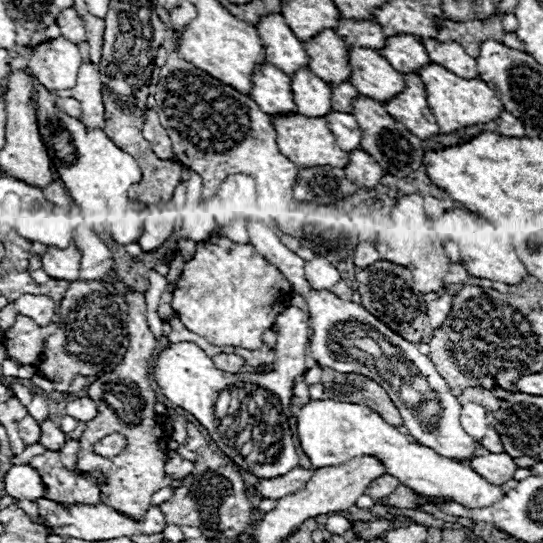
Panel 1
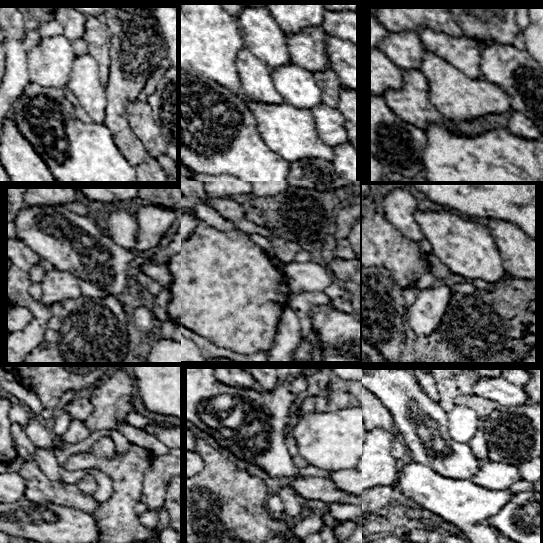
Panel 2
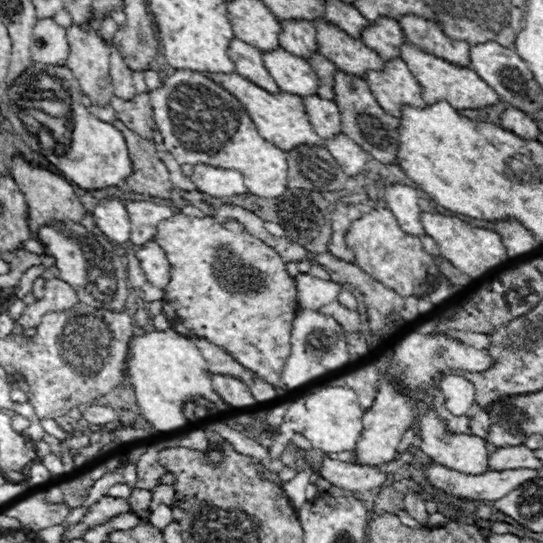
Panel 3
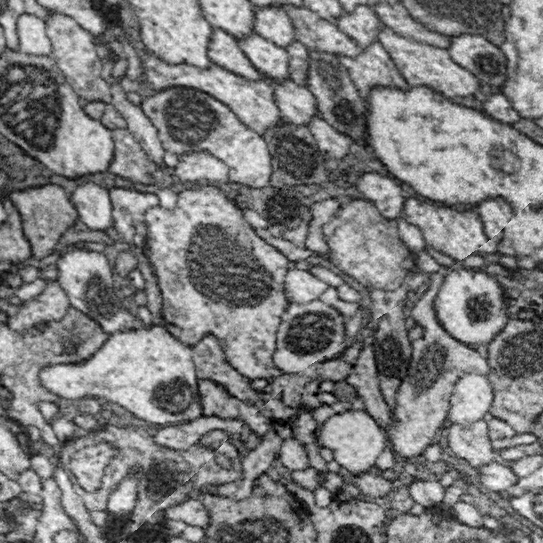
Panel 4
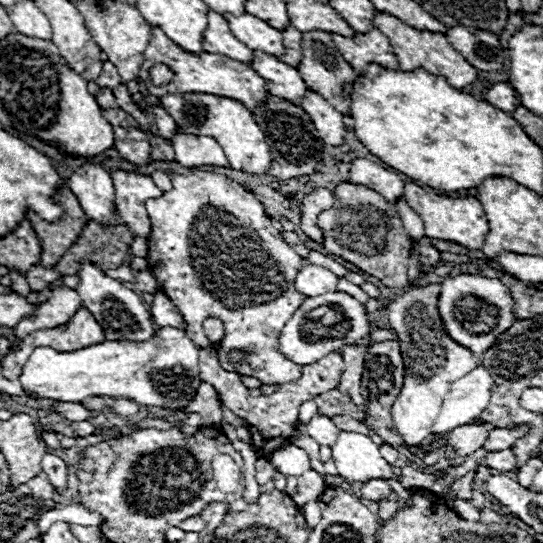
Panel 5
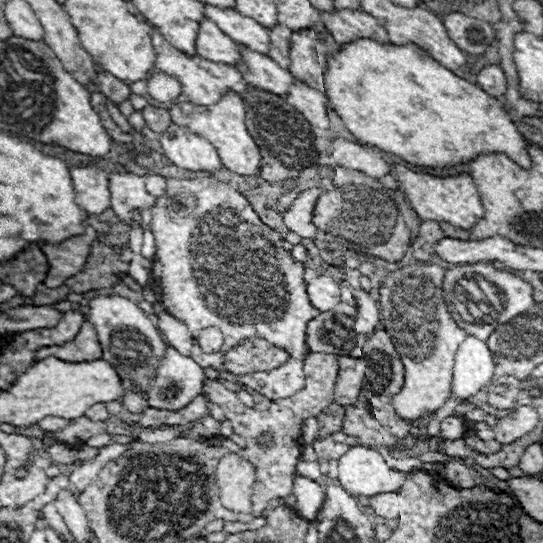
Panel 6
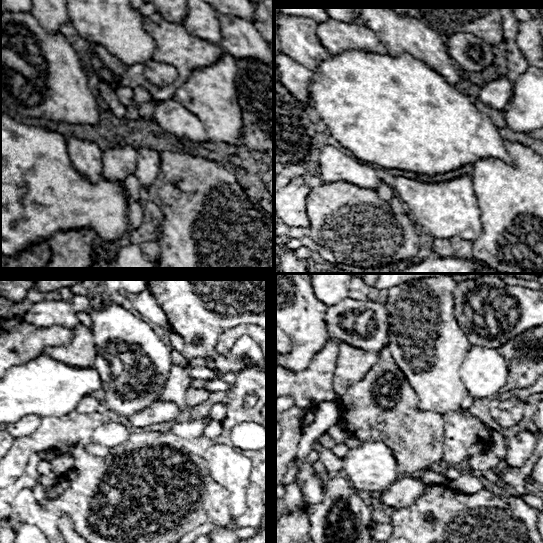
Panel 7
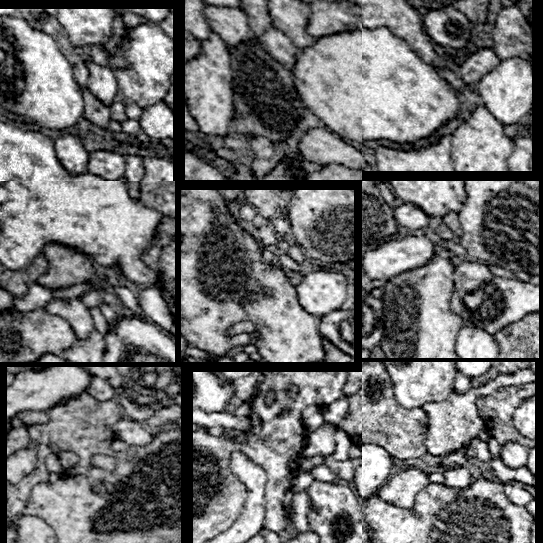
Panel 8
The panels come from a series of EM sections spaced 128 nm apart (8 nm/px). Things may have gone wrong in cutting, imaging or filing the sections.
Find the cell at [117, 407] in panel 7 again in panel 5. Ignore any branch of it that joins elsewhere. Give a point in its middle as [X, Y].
[124, 318]

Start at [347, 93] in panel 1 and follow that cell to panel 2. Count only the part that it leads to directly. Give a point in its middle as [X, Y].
[330, 85]

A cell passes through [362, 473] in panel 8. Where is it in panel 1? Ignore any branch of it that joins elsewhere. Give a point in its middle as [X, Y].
[331, 433]

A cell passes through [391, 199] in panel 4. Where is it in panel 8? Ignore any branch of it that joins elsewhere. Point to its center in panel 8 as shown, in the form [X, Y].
[321, 147]

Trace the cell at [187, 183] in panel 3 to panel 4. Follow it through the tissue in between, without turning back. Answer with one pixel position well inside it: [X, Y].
[138, 124]

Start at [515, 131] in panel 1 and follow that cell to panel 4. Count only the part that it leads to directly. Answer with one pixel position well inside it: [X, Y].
[496, 107]

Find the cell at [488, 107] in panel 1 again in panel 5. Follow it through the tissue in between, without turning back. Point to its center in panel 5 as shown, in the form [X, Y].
[416, 49]

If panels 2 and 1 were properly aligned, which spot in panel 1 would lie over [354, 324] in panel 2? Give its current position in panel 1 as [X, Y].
[364, 325]

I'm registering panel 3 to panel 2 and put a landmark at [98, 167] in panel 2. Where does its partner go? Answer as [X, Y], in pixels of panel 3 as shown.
[106, 167]

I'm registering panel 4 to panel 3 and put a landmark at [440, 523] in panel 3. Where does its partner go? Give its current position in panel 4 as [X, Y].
[452, 527]

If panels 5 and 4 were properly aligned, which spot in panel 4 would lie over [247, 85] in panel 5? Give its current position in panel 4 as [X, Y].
[240, 91]

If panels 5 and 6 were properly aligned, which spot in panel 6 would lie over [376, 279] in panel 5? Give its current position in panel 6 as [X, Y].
[374, 267]

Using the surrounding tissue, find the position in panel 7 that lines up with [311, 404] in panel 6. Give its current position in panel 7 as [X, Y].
[314, 395]

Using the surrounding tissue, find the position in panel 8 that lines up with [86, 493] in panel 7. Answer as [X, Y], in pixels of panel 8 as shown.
[100, 488]

